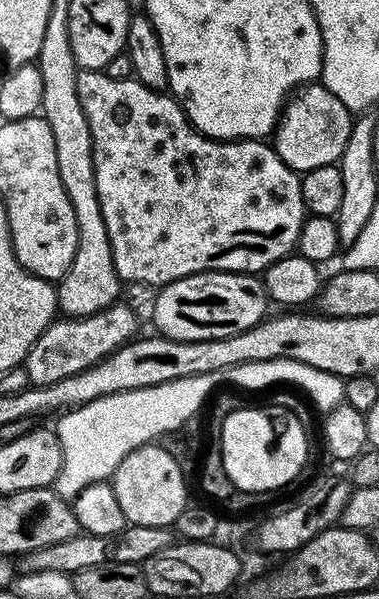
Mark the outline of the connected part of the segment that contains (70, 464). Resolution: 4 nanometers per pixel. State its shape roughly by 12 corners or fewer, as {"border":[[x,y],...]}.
{"border":[[294,359],[104,395],[55,424],[55,489],[112,480],[136,447],[186,426],[225,378],[294,383],[327,413],[345,379]]}

